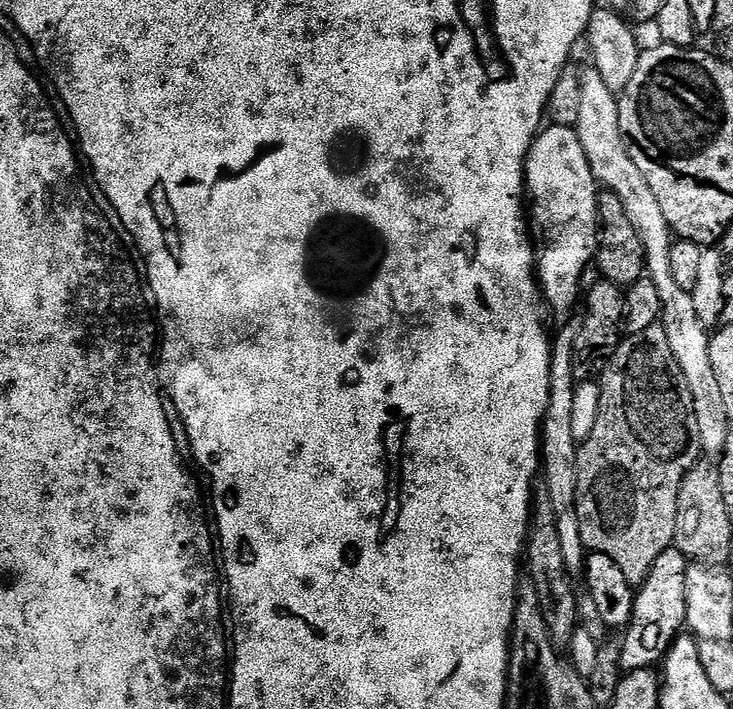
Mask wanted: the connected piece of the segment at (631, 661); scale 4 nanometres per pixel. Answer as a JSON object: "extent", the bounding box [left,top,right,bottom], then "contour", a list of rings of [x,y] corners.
{"extent":[620,546,690,672],"contour":[[[675,546],[662,550],[658,554],[654,566],[650,566],[650,574],[644,584],[639,585],[636,592],[636,601],[632,611],[632,620],[627,628],[623,629],[622,643],[620,644],[620,667],[624,672],[633,672],[643,668],[656,668],[668,655],[668,649],[676,641],[677,636],[685,631],[688,619],[686,618],[686,574],[690,562]]]}

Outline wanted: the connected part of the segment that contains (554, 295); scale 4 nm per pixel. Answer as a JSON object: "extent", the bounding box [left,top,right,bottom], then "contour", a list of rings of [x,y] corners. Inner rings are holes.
{"extent":[524,124,600,312],"contour":[[[552,124],[537,135],[524,162],[524,187],[526,200],[530,205],[530,228],[536,243],[535,277],[540,285],[543,303],[556,312],[568,312],[576,304],[576,295],[580,292],[580,279],[588,267],[593,267],[596,248],[600,244],[600,215],[596,201],[598,185],[575,127],[567,128],[561,124]]]}

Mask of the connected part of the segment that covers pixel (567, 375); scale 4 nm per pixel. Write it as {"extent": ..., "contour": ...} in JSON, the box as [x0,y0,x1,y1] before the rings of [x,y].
{"extent":[540,335,586,574],"contour":[[[570,335],[555,337],[552,345],[550,366],[550,402],[540,426],[540,454],[542,478],[546,480],[546,491],[554,502],[554,514],[558,517],[558,535],[562,541],[562,555],[566,558],[566,570],[573,574],[583,573],[586,549],[582,542],[582,530],[578,530],[578,442],[573,433],[573,403],[578,381],[574,376],[576,342]]]}

